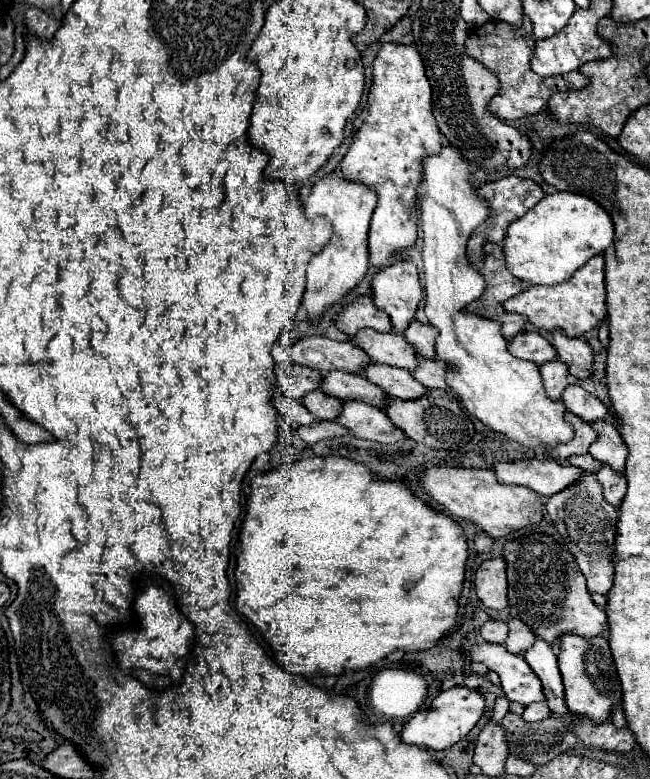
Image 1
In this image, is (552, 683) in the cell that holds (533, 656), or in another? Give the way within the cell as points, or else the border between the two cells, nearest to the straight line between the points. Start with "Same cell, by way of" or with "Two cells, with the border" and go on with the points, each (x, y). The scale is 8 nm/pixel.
Same cell, by way of (548, 672)

